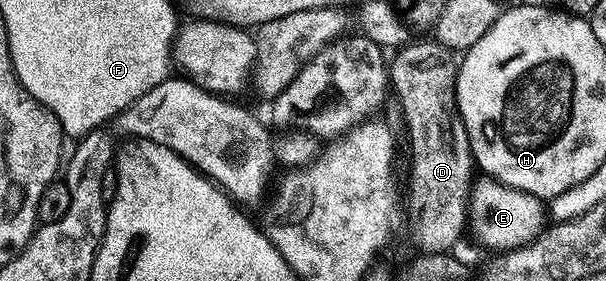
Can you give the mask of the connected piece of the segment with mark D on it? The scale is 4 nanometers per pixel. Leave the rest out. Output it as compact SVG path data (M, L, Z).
M428 39L428 41L410 42L402 46L396 53L395 57L389 63L389 85L395 93L400 97L399 105L403 108L403 117L407 120L407 137L409 140L409 151L421 151L421 157L417 161L409 161L409 163L417 163L417 175L419 175L419 185L421 185L421 193L425 193L425 199L429 199L427 203L427 213L425 213L425 239L417 239L418 246L422 249L423 253L446 253L464 236L463 228L469 225L469 202L471 199L471 186L473 184L473 176L471 177L471 169L473 170L473 158L471 155L471 144L467 138L467 132L463 126L463 120L459 114L459 106L455 104L455 84L459 78L459 71L457 68L457 61L454 52L446 48L446 46L439 42Z

